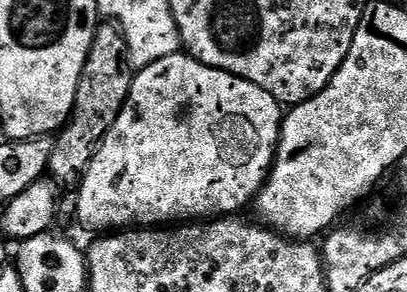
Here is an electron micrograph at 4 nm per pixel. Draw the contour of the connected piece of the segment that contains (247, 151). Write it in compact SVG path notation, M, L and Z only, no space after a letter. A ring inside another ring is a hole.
M180 53L170 55L153 65L142 68L132 78L129 97L109 133L99 144L93 161L87 171L82 172L81 182L77 188L79 200L75 203L75 211L79 214L79 223L87 231L95 233L111 233L116 229L131 229L138 225L143 229L155 229L160 225L171 225L176 221L207 221L212 217L231 217L243 206L250 204L259 194L267 177L271 173L271 166L275 163L275 151L279 148L279 129L283 125L285 111L277 100L261 85L253 85L253 81L245 81L233 73L225 73L221 69L213 69L192 55Z

